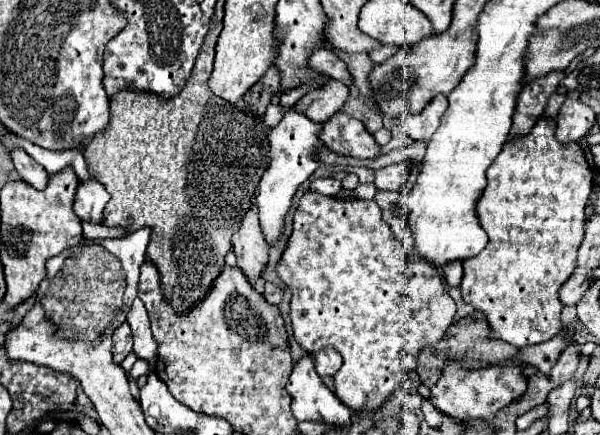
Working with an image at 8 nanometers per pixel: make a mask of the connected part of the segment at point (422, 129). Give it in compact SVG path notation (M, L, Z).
M437 96L433 102L421 112L413 116L405 116L405 130L413 142L427 142L439 126L443 112L447 110L447 96Z

